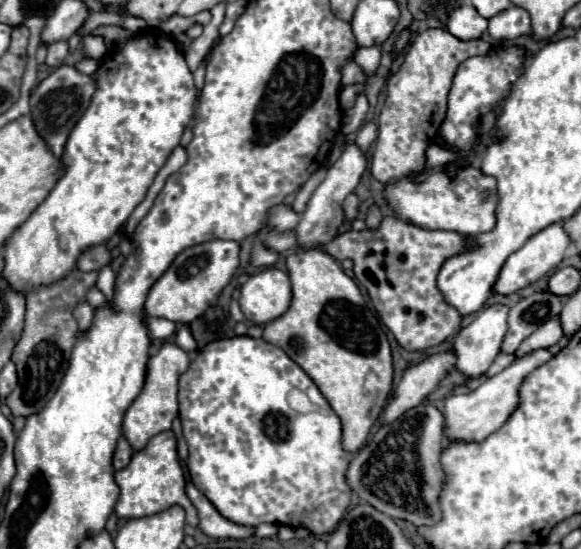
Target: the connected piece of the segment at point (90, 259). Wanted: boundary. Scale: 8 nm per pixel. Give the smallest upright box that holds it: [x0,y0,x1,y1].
[76,244,110,272]

